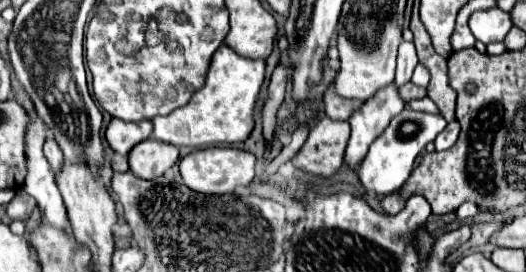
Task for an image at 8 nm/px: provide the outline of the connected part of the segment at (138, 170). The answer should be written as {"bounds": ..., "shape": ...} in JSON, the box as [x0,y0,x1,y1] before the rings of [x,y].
{"bounds":[129,138,179,180],"shape":[[[147,138],[129,152],[129,170],[145,180],[163,176],[179,158],[179,148]]]}

